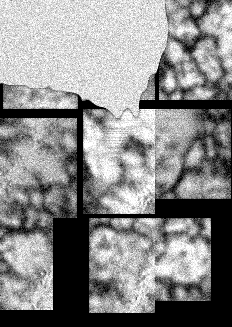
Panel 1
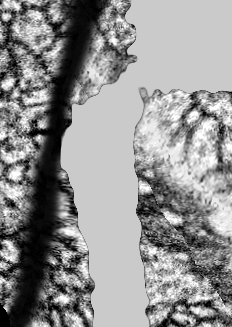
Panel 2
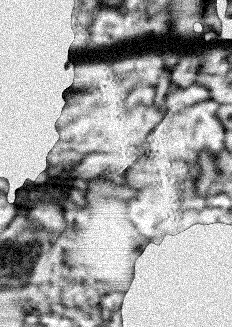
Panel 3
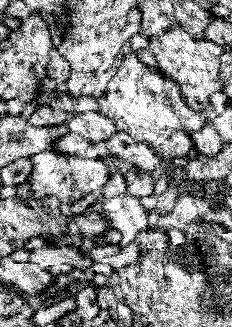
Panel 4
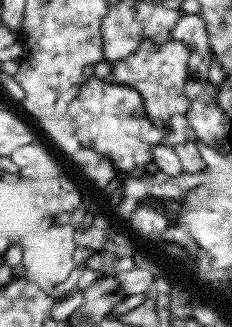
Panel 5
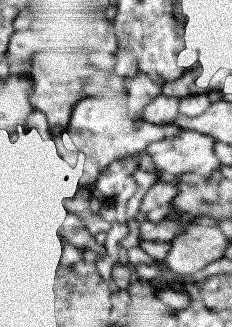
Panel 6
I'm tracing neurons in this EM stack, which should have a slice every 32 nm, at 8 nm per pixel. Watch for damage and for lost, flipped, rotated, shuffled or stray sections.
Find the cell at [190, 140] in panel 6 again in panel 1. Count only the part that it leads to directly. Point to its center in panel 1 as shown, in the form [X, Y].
[183, 262]

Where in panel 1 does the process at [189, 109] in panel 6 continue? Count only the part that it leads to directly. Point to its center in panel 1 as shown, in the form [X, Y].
[205, 92]

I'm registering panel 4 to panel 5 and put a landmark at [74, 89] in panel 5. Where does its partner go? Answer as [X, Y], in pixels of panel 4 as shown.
[111, 71]

